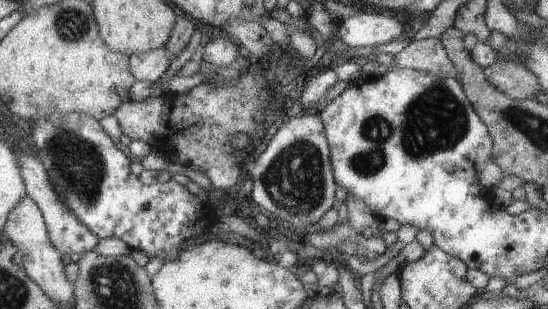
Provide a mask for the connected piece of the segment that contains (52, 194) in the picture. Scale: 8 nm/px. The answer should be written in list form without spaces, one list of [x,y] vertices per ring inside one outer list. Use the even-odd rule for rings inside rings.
[[[18,150],[16,155],[20,164],[21,176],[26,186],[26,194],[33,199],[33,202],[42,212],[47,227],[48,241],[63,255],[79,256],[79,254],[91,251],[100,241],[100,238],[90,228],[87,228],[83,221],[79,220],[77,215],[67,206],[60,192],[55,188],[43,163],[33,154],[28,155],[21,150]]]

